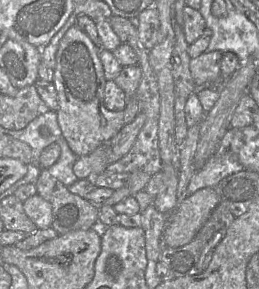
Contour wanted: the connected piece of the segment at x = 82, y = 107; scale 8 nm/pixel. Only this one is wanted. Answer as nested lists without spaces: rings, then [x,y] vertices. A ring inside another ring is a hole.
[[[74,24],[59,41],[55,55],[52,83],[58,97],[57,122],[61,136],[77,157],[90,154],[103,143],[109,143],[139,113],[139,104],[134,97],[129,97],[123,110],[109,111],[104,107],[103,89],[107,80],[98,56],[100,49]]]

